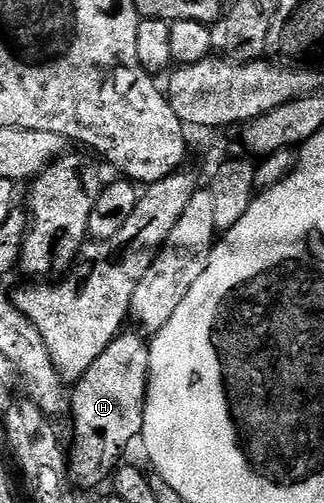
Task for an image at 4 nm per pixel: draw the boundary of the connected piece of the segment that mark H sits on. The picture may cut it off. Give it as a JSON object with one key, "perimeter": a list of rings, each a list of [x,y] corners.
{"perimeter":[[[121,332],[111,341],[109,348],[89,364],[89,372],[85,372],[70,391],[69,414],[75,417],[75,439],[71,446],[69,442],[69,474],[72,479],[80,477],[85,482],[103,482],[107,478],[108,481],[120,465],[119,457],[130,448],[134,438],[136,441],[142,435],[147,381],[151,375],[151,347],[142,333],[127,333]]]}

